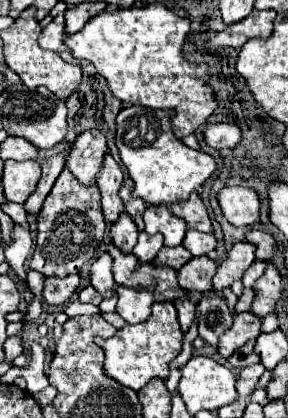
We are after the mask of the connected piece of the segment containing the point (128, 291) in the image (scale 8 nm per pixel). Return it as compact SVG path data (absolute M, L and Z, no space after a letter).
M117 287L117 313L129 323L147 321L153 305L153 287Z

